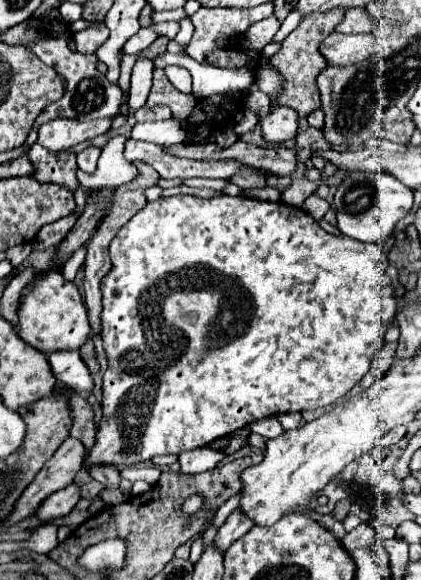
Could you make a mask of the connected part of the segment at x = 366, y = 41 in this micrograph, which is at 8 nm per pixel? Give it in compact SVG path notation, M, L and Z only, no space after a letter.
M332 32L330 36L320 42L320 54L326 58L330 66L350 66L354 62L362 62L372 56L376 50L376 36L374 34L338 34Z

